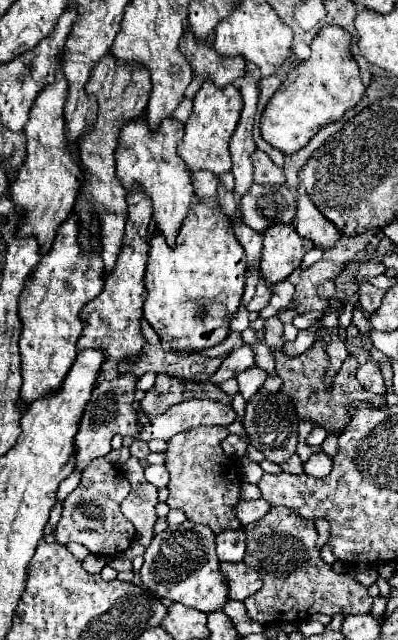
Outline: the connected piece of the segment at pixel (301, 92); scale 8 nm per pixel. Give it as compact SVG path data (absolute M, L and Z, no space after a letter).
M325 26L325 28L321 28L317 32L317 36L311 42L311 56L307 60L303 60L287 76L287 80L281 84L281 88L275 92L275 96L267 104L265 112L261 114L261 134L263 134L263 140L267 140L273 148L277 148L277 150L281 150L285 154L297 152L323 126L339 120L349 108L353 108L361 100L361 96L365 94L365 86L363 86L361 76L359 76L359 66L353 60L349 48L351 48L351 36L341 26Z

